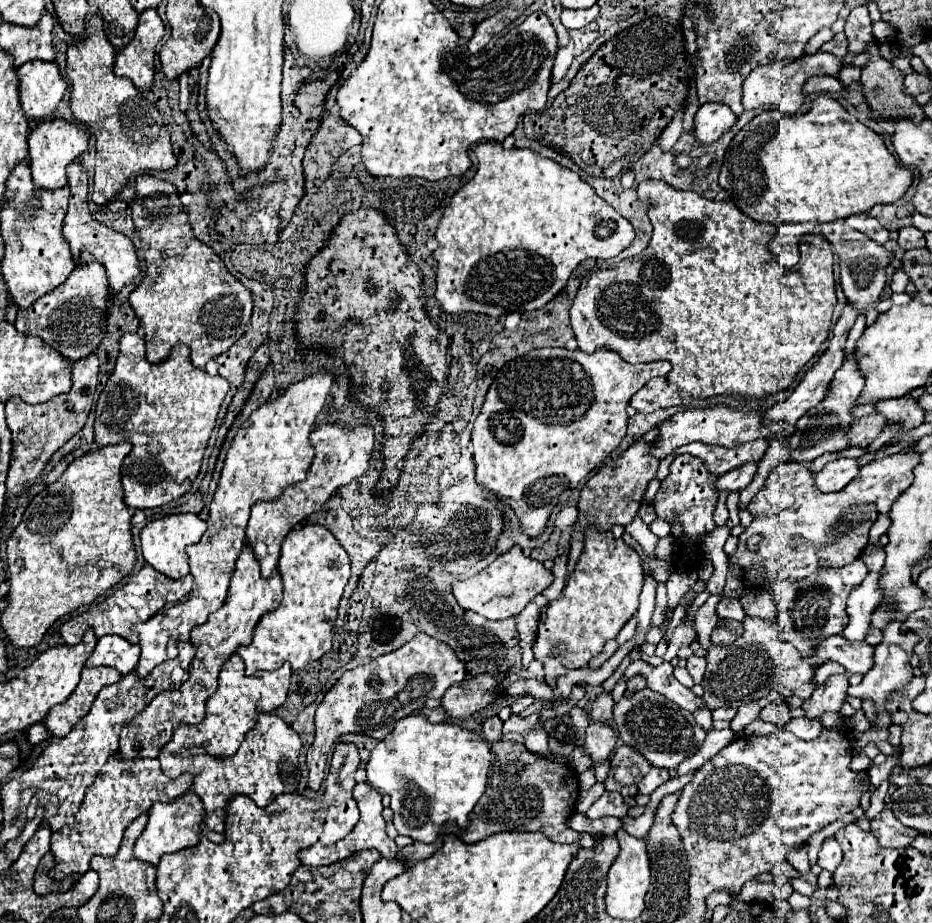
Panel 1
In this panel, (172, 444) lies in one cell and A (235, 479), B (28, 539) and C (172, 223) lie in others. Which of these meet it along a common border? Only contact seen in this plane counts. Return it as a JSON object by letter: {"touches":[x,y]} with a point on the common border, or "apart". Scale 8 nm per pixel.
{"A":"apart","B":{"touches":[120,469]},"C":{"touches":[169,353]}}

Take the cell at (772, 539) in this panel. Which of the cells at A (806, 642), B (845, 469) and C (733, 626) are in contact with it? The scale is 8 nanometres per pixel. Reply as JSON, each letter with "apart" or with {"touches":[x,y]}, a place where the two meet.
{"A":{"touches":[813,573]},"B":{"touches":[834,491]},"C":"apart"}

